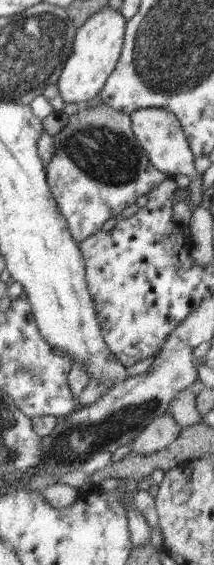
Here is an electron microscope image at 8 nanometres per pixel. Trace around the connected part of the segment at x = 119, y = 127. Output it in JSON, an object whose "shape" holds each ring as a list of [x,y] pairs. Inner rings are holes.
{"shape":[[[104,103],[82,105],[53,138],[55,150],[45,166],[46,178],[58,211],[67,220],[76,242],[100,231],[106,220],[121,215],[138,197],[147,196],[169,178],[152,167],[133,134],[129,114]]]}

